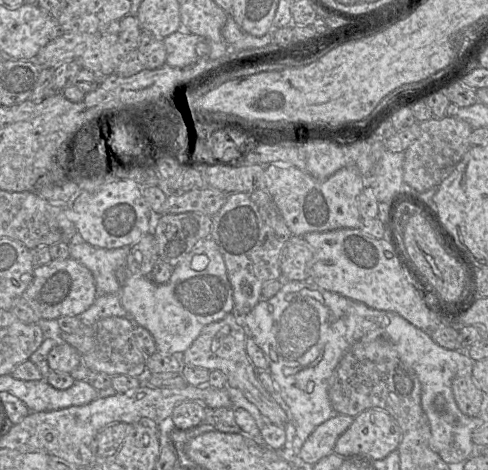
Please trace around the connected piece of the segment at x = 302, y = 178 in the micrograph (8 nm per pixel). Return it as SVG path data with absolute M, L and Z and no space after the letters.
M291 164L269 165L264 172L265 191L292 235L303 237L312 232L359 228L359 195L366 185L356 167L341 168L324 181L317 181Z

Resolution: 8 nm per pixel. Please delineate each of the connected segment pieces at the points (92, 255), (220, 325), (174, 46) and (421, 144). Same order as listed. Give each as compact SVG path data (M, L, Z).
M77 232L69 243L69 255L92 273L97 297L119 295L130 247L99 248L84 242Z
M235 312L229 313L222 320L210 323L202 329L200 335L184 352L184 365L201 367L209 371L221 371L227 378L227 385L240 390L270 423L284 426L287 421L292 419L290 408L280 394L273 398L260 383L258 370L246 352L246 338L247 331L239 316Z
M182 28L163 39L166 48L166 63L182 68L197 61L196 44L200 36Z
M445 116L422 121L418 126L418 137L404 151L403 180L417 192L425 192L440 183L453 171L464 154L472 146L470 134L472 126L458 118Z

